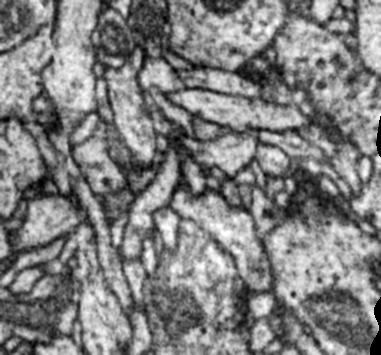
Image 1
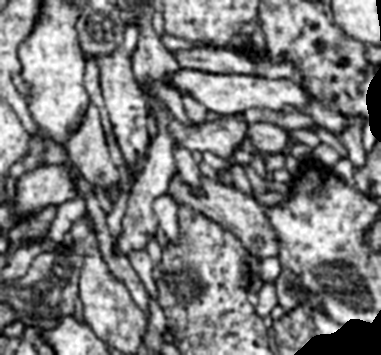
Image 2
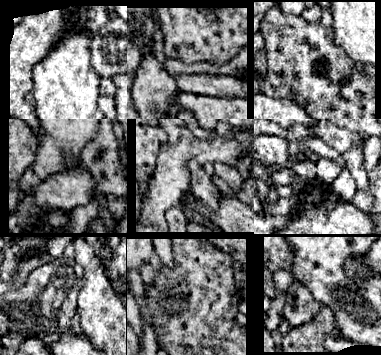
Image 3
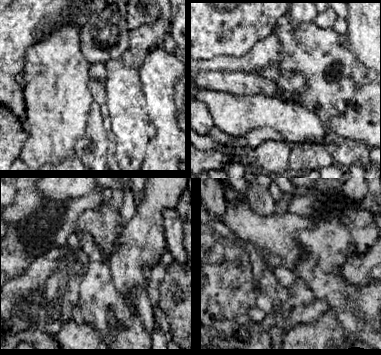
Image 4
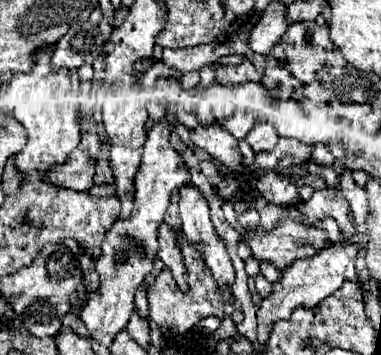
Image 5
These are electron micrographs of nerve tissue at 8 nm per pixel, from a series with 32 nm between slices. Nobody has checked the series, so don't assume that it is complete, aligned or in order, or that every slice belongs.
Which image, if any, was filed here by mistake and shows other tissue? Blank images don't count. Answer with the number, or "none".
none

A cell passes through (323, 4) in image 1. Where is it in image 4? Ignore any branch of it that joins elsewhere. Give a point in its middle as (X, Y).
(302, 11)

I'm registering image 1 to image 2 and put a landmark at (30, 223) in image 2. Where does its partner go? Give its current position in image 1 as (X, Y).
(40, 245)

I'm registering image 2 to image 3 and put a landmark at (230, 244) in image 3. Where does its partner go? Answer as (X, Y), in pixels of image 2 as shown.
(238, 225)

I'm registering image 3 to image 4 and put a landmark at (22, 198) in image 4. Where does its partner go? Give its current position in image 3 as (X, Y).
(27, 206)

